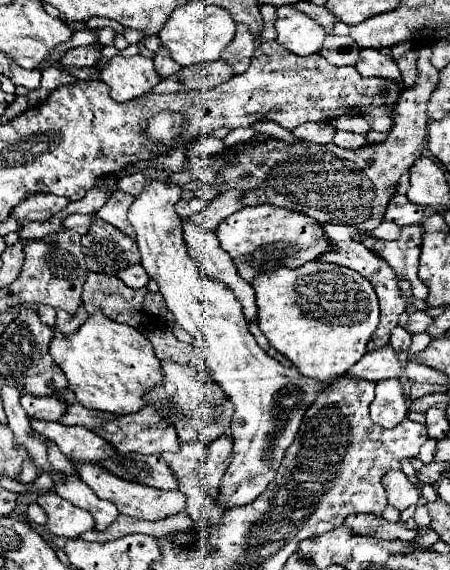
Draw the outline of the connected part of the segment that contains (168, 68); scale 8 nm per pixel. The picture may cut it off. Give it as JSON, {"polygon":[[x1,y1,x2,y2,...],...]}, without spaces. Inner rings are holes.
{"polygon":[[160,46,160,50,154,54,154,66,156,66,156,72,162,74,162,78,168,78,180,70,180,66,172,60,166,46]]}

